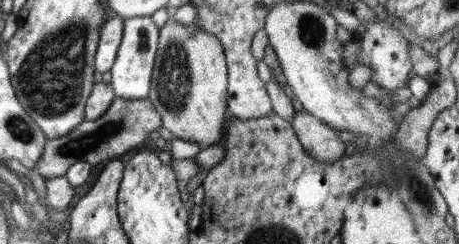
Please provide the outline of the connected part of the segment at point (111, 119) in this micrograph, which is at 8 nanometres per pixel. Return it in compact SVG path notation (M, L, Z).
M115 96L102 117L97 120L84 120L68 135L49 140L35 169L44 179L63 177L74 163L89 162L95 165L127 154L145 144L149 140L149 134L161 127L161 117L149 98L137 101Z

